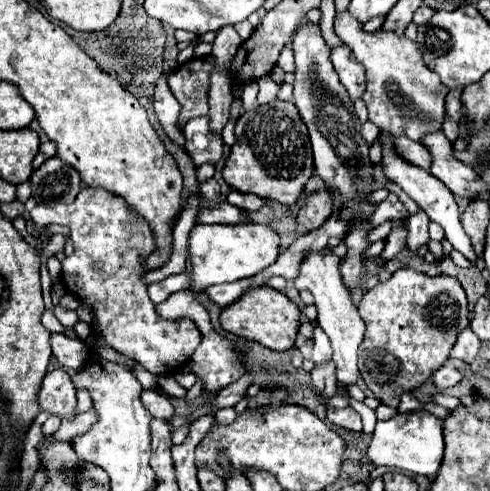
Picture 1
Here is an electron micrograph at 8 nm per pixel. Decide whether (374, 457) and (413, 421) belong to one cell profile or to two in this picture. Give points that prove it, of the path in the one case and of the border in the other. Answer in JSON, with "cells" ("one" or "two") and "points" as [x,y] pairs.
{"cells":"one","points":[[395,439]]}

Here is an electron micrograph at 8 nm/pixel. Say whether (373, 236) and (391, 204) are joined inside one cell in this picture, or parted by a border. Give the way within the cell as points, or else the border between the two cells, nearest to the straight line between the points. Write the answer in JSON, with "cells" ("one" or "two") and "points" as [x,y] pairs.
{"cells":"two","points":[[370,228],[374,229],[386,221],[393,221],[398,219],[402,219],[404,221]]}

